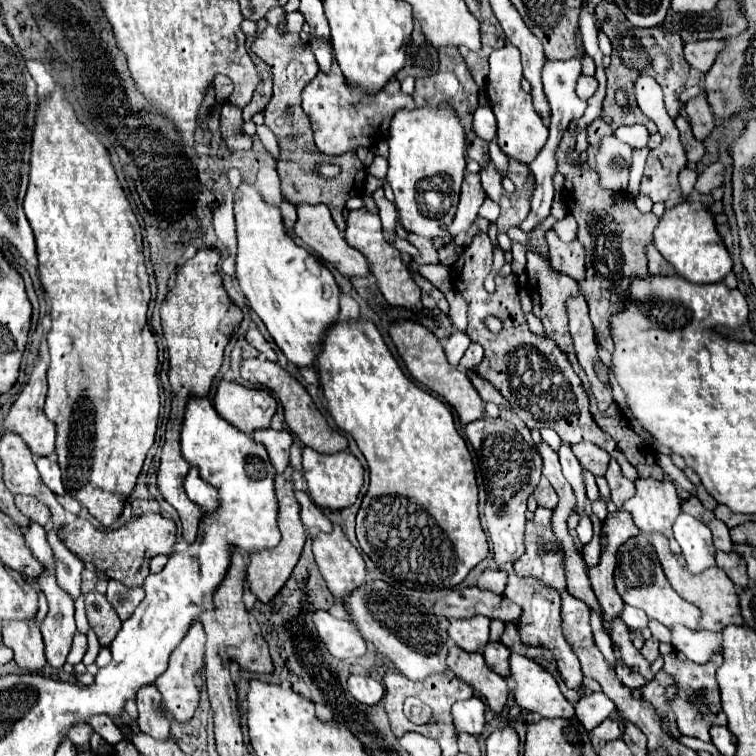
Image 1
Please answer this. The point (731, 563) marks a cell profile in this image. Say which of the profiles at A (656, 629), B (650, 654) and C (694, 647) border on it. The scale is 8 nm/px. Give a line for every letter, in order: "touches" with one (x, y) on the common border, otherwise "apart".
A: apart
B: apart
C: apart

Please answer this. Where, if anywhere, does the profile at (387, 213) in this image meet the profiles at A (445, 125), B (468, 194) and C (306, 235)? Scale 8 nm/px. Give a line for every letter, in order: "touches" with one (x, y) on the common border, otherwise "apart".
A: touches (396, 211)
B: apart
C: apart

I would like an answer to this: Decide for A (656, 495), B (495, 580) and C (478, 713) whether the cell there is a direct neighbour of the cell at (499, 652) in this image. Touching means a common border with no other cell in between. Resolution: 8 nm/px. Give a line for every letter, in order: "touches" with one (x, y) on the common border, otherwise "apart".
A: apart
B: apart
C: apart

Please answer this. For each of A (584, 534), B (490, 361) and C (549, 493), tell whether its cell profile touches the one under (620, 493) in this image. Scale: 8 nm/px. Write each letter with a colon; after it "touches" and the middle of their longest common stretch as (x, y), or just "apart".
A: apart
B: touches (621, 470)
C: apart

